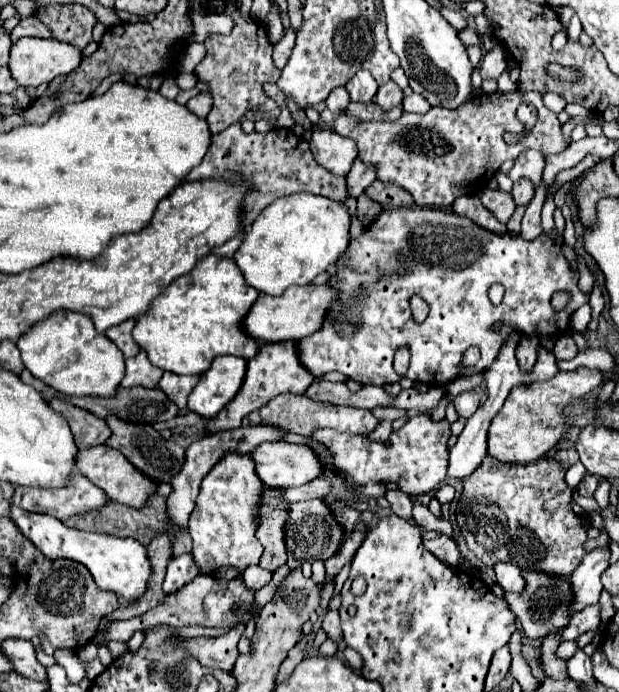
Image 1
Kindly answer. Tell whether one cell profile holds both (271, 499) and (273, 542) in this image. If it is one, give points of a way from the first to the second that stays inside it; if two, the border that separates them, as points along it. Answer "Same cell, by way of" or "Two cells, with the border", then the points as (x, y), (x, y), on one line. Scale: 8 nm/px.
Same cell, by way of (271, 522)

